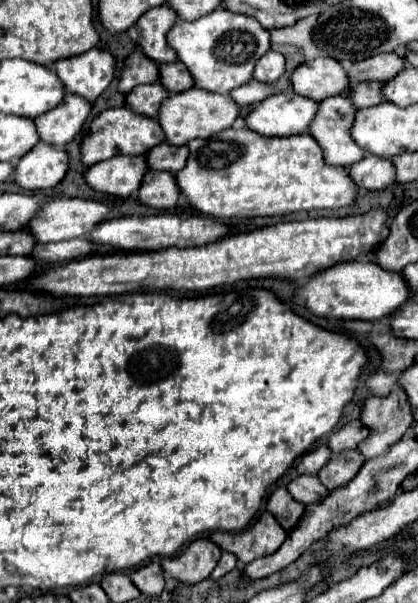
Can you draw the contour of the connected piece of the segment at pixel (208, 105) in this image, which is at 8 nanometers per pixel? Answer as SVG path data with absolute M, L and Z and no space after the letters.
M191 88L179 94L171 94L167 100L163 100L159 110L159 124L163 126L169 144L183 146L195 138L207 138L225 128L231 128L237 116L239 116L239 106L231 96L221 96L217 92Z

